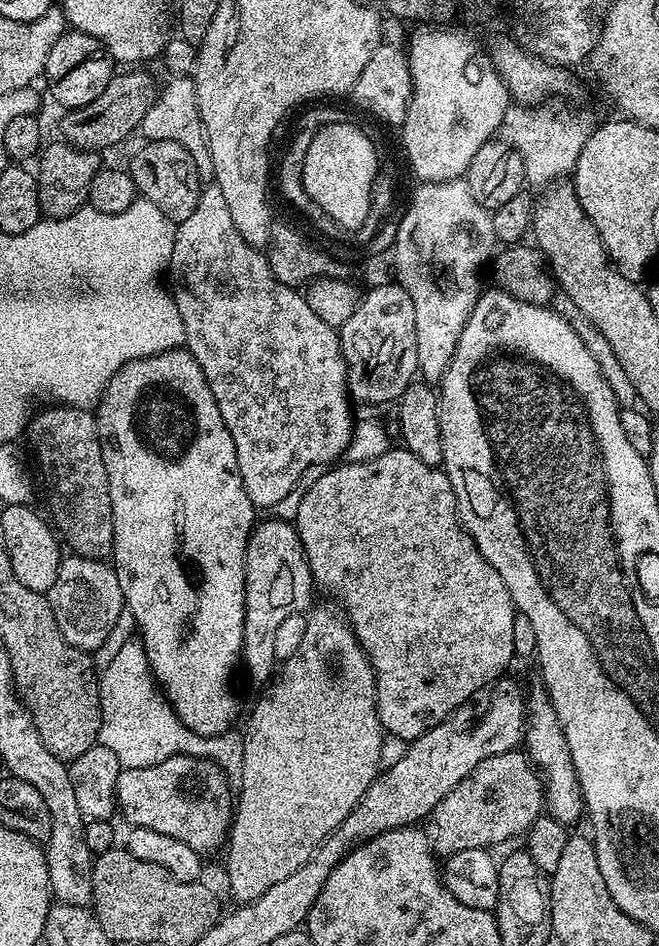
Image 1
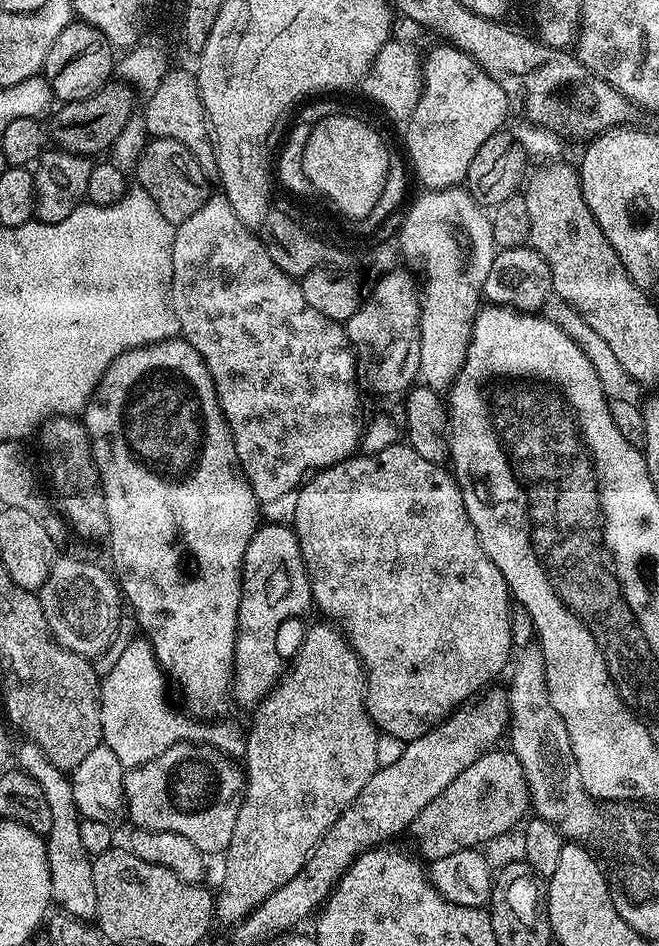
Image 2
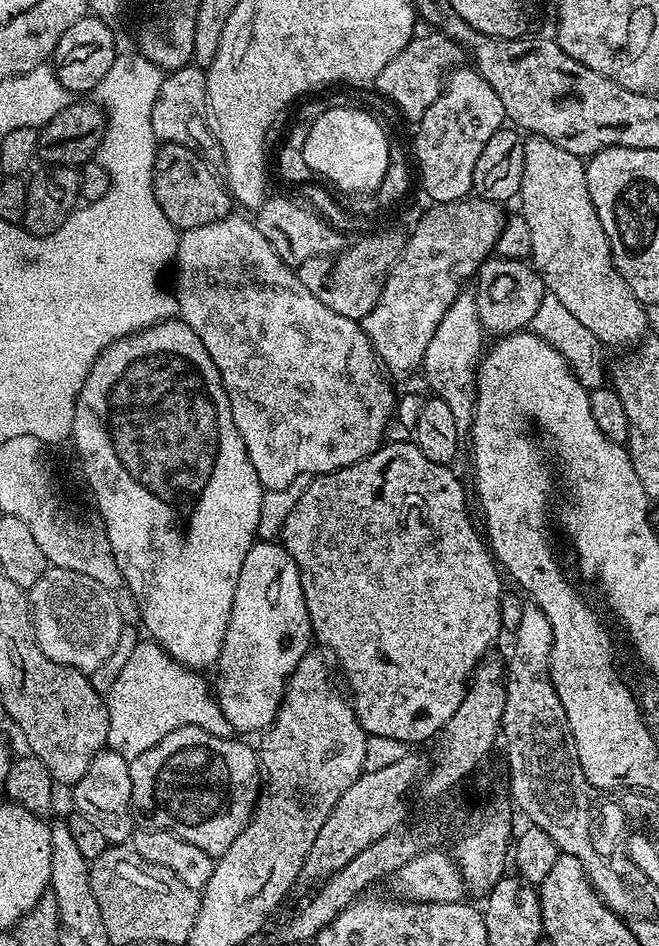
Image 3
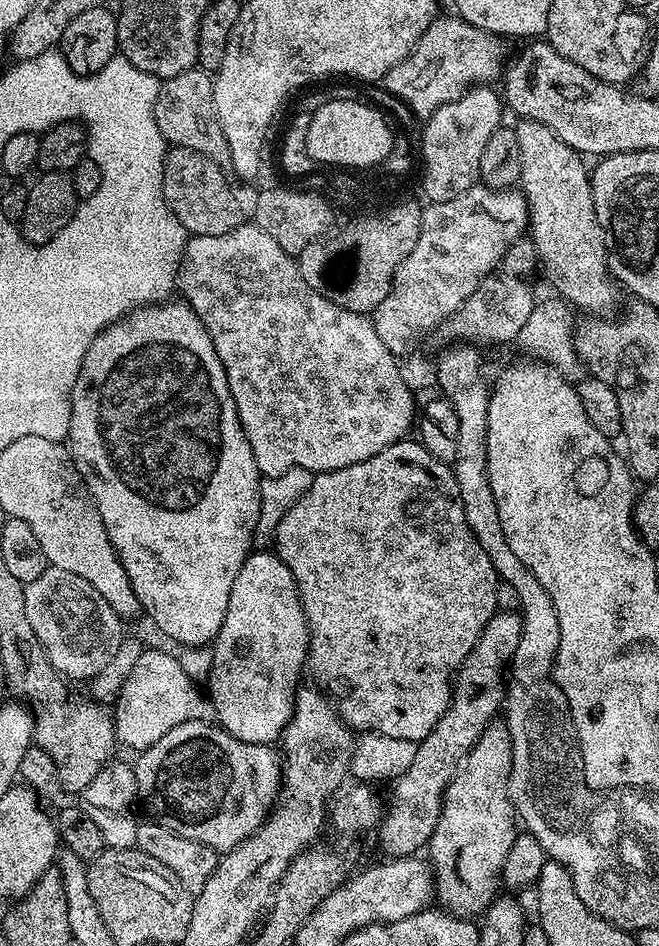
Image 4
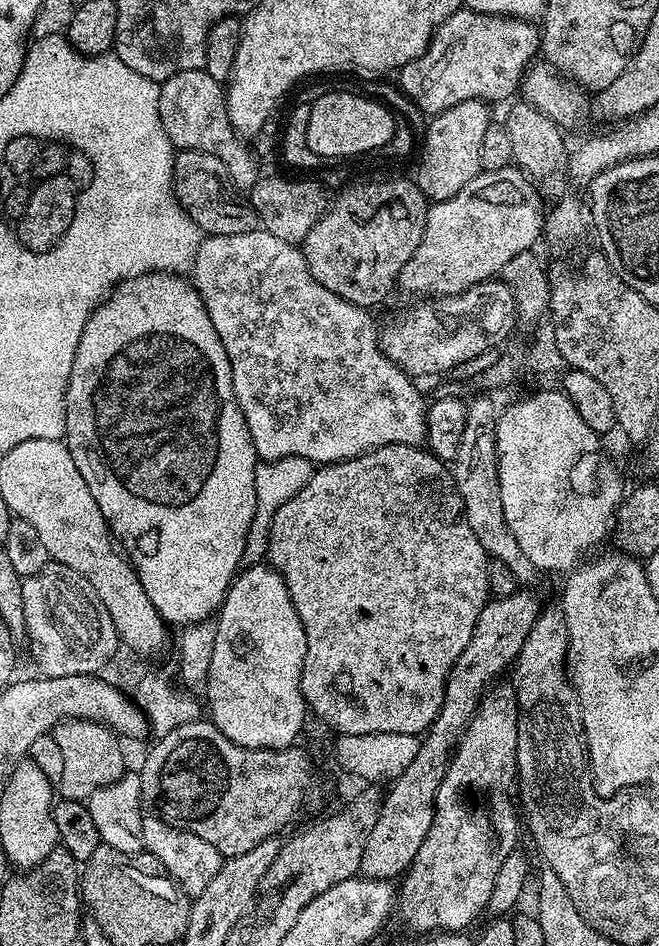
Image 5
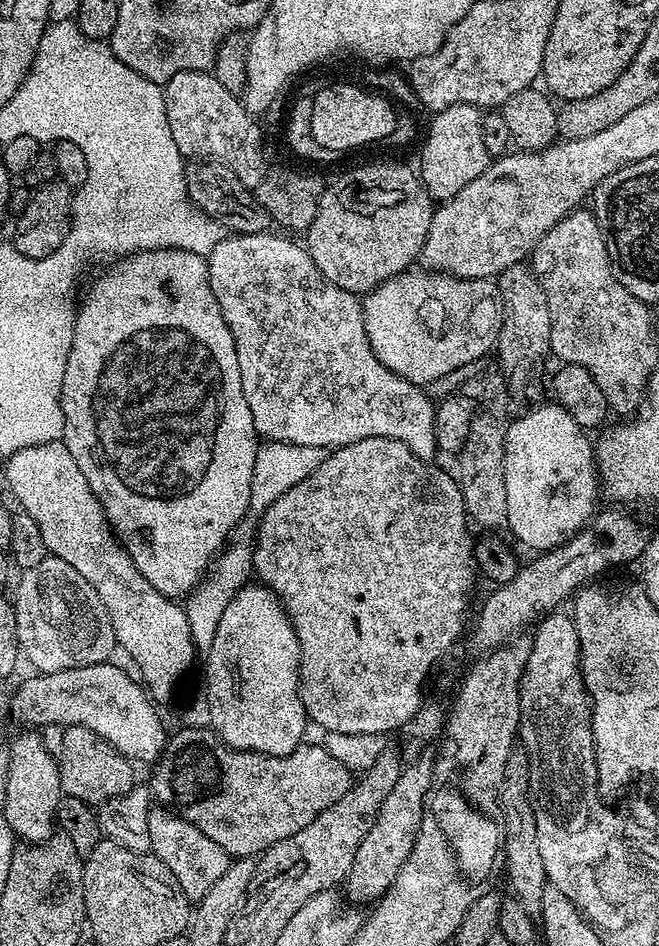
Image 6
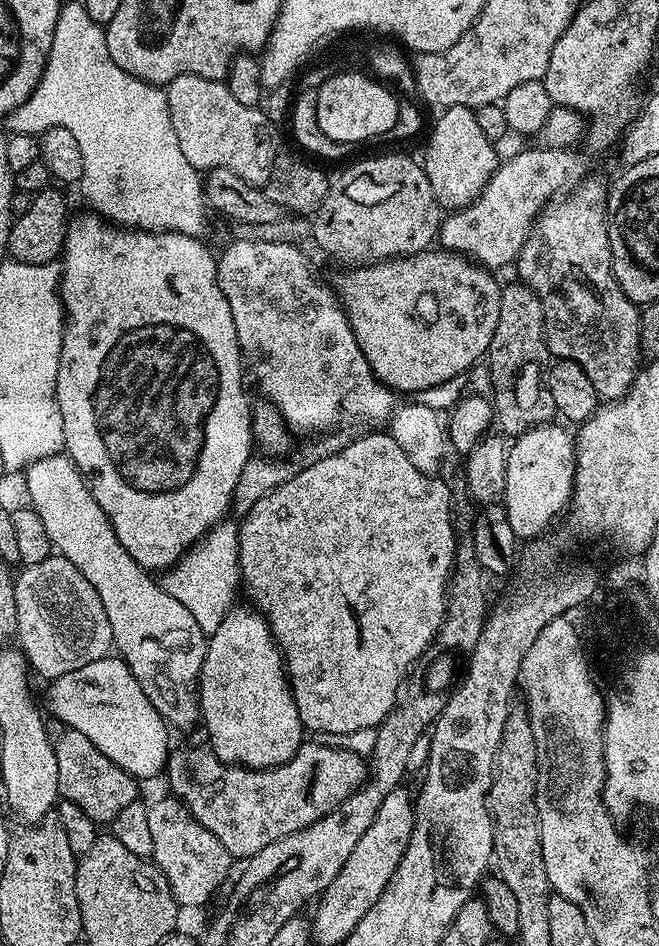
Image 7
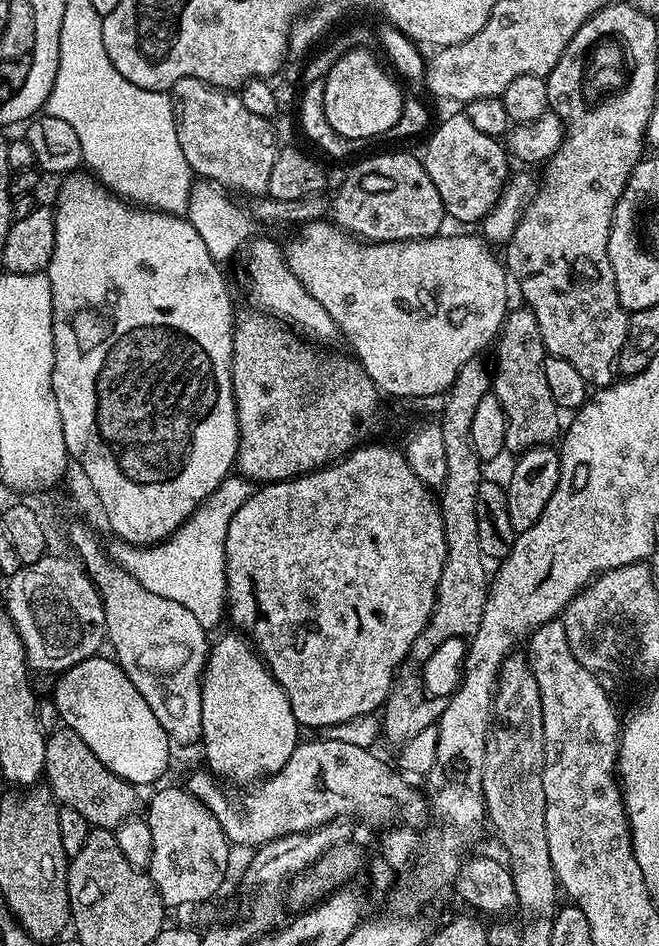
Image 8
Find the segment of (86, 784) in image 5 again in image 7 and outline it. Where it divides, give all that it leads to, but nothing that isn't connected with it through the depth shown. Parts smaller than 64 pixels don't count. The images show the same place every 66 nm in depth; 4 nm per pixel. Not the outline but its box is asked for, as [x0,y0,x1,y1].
[54,727,137,825]

